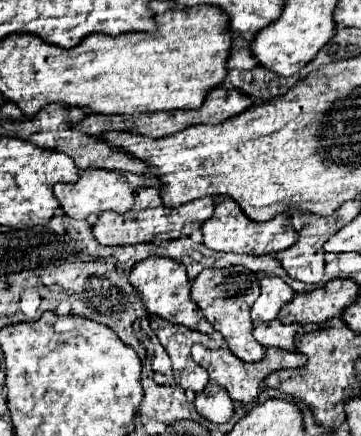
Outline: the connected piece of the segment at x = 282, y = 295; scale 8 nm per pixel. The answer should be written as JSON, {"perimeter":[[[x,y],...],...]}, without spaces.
{"perimeter":[[[264,277],[260,281],[260,297],[252,305],[252,323],[268,323],[278,317],[282,305],[294,297],[294,291],[278,277]]]}

